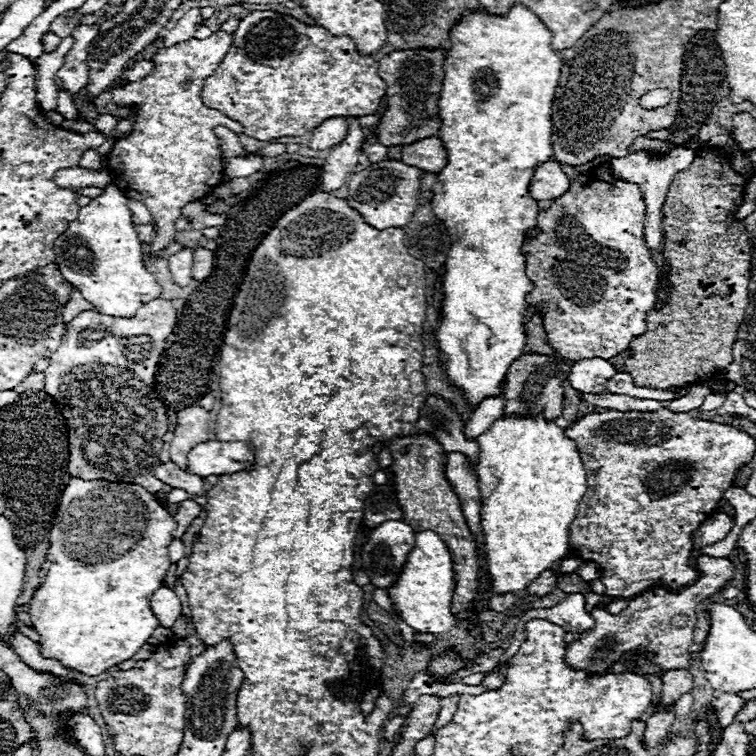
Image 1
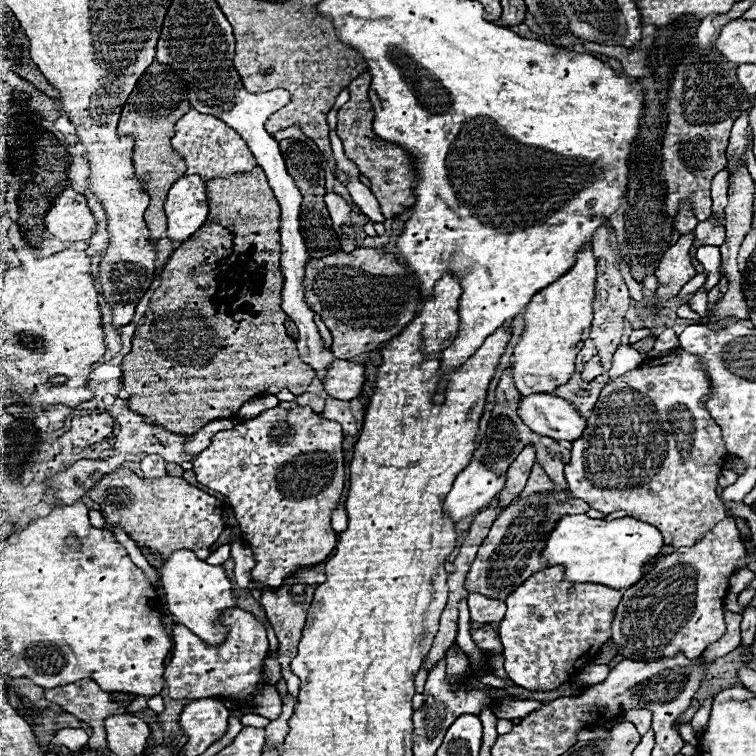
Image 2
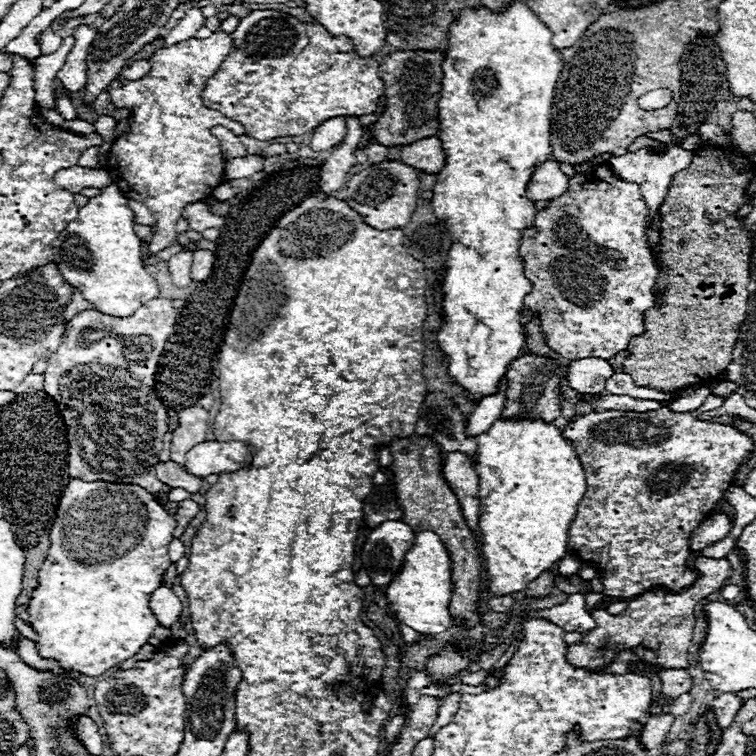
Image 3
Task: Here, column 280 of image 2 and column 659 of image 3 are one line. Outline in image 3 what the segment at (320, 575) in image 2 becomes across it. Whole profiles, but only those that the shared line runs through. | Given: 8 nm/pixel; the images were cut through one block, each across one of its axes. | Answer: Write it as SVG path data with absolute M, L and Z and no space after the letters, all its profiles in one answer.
M700 556L700 568L698 578L692 586L670 592L660 590L658 586L642 592L634 600L630 600L628 608L620 612L618 616L608 614L606 610L592 610L592 618L596 622L596 628L582 634L582 640L568 646L566 660L576 668L586 668L592 672L602 672L622 650L636 650L638 644L646 646L648 650L654 650L658 654L656 662L664 670L670 668L688 668L688 648L692 646L692 630L696 624L694 608L702 602L702 598L708 598L712 592L718 592L732 576L732 564L726 558L706 558Z

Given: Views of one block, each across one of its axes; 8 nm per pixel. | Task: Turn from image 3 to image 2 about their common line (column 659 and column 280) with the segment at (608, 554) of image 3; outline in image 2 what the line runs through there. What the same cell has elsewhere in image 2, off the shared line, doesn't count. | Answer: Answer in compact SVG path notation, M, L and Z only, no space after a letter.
M308 406L294 410L270 408L252 420L236 424L232 430L222 430L210 438L210 446L202 450L194 460L194 472L198 482L224 496L232 506L244 542L250 544L256 566L252 568L252 582L260 582L272 588L302 566L316 566L324 562L338 544L336 532L330 528L330 514L336 508L344 490L344 456L342 456L342 428L338 422L320 418Z

